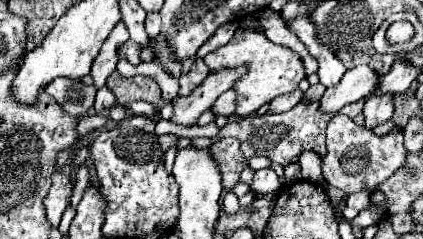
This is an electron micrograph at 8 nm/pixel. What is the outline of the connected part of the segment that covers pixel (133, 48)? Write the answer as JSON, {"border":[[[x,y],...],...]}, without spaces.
{"border":[[[127,40],[123,48],[119,46],[119,56],[125,56],[131,64],[139,64],[139,44],[133,44],[133,40]]]}

